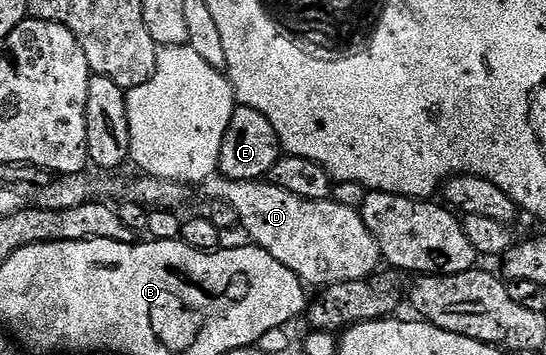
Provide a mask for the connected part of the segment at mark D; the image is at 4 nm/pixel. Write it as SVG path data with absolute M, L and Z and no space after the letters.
M214 176L204 183L206 199L226 202L239 212L240 229L250 234L252 241L279 260L306 287L324 288L340 282L363 280L378 273L383 259L375 236L367 232L357 210L332 200L303 200L295 192L287 192L265 180L232 182L230 178Z

